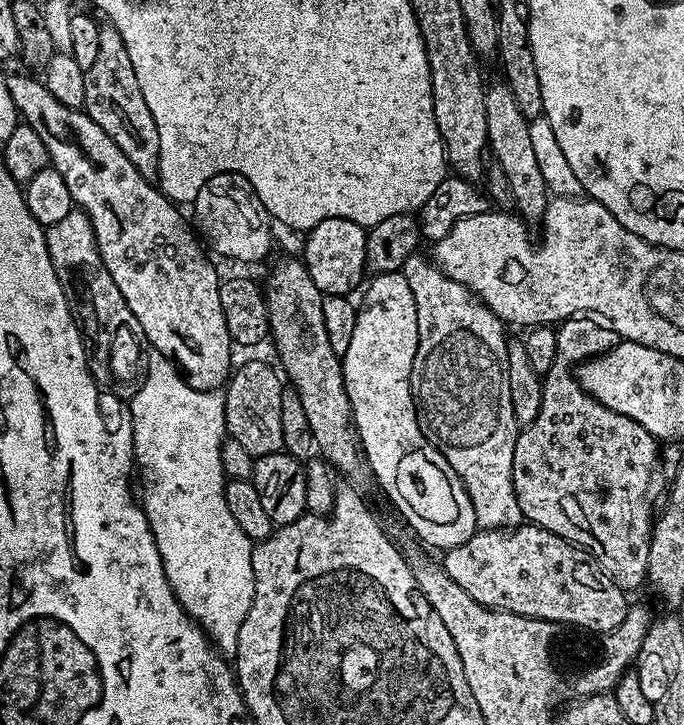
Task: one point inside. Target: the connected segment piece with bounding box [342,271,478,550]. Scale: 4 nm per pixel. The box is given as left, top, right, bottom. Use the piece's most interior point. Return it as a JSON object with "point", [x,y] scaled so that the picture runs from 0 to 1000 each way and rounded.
{"point":[614,666]}

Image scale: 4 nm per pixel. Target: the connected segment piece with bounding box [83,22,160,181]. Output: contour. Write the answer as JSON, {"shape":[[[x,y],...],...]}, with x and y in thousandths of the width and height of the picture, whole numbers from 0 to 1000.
{"shape":[[[162,30],[148,32],[143,47],[143,76],[137,91],[123,101],[126,108],[126,135],[121,153],[129,156],[155,186],[167,194],[167,201],[184,212],[184,219],[196,228],[196,234],[215,248],[227,250],[234,236],[234,208],[231,207],[231,174],[225,174],[225,157],[219,157],[219,146],[213,146],[213,135],[208,135],[208,119],[202,119],[202,108],[196,102],[196,91],[190,86],[190,74],[184,74],[184,58],[178,58],[178,47]]]}

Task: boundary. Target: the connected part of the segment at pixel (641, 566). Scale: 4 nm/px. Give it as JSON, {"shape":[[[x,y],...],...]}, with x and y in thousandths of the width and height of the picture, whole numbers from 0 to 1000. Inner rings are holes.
{"shape":[[[846,523],[801,524],[794,526],[792,561],[787,566],[787,577],[781,582],[765,586],[759,592],[754,614],[751,615],[751,681],[757,681],[760,710],[773,723],[785,723],[800,734],[816,737],[822,743],[833,746],[844,756],[854,757],[870,771],[876,772],[883,790],[890,794],[905,811],[923,814],[947,797],[947,771],[950,770],[950,748],[953,746],[953,724],[956,706],[953,695],[947,691],[947,672],[953,668],[953,650],[962,646],[962,607],[949,599],[927,577],[915,577],[915,571],[904,571],[873,554],[864,543],[848,531]]]}

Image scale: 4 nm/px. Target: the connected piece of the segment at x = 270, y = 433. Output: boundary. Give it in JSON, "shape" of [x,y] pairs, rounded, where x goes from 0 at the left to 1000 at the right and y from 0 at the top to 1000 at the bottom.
{"shape":[[[363,497],[349,508],[351,503],[335,517],[330,534],[326,537],[327,589],[332,600],[342,610],[349,610],[371,632],[383,626],[401,626],[411,622],[415,615],[411,586],[411,548],[415,530],[411,514],[402,506],[398,509],[386,497]]]}

